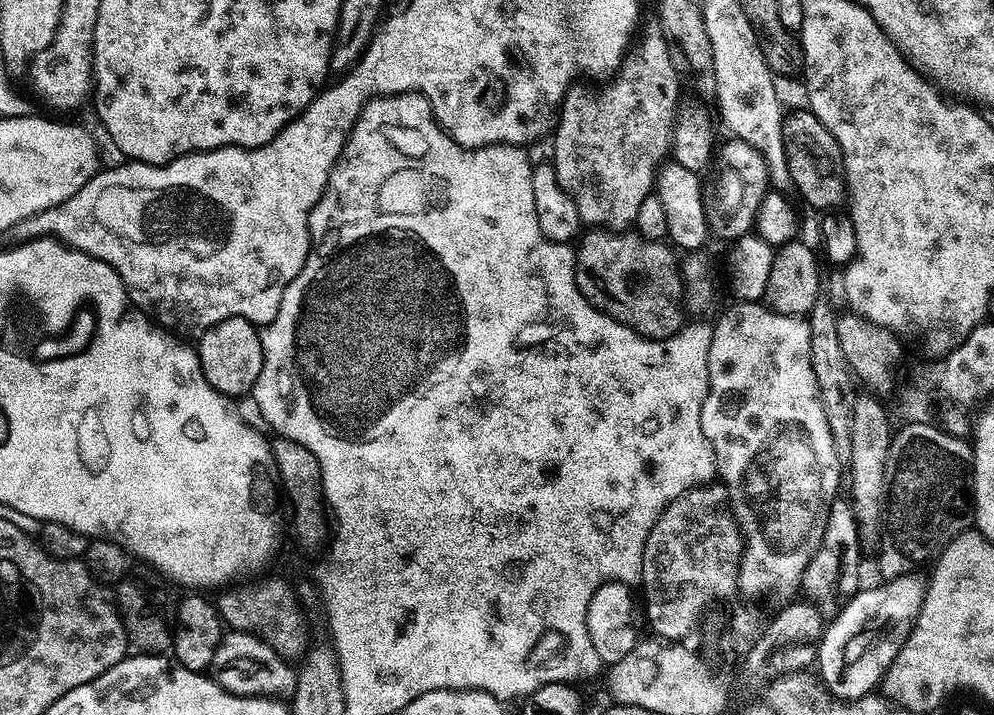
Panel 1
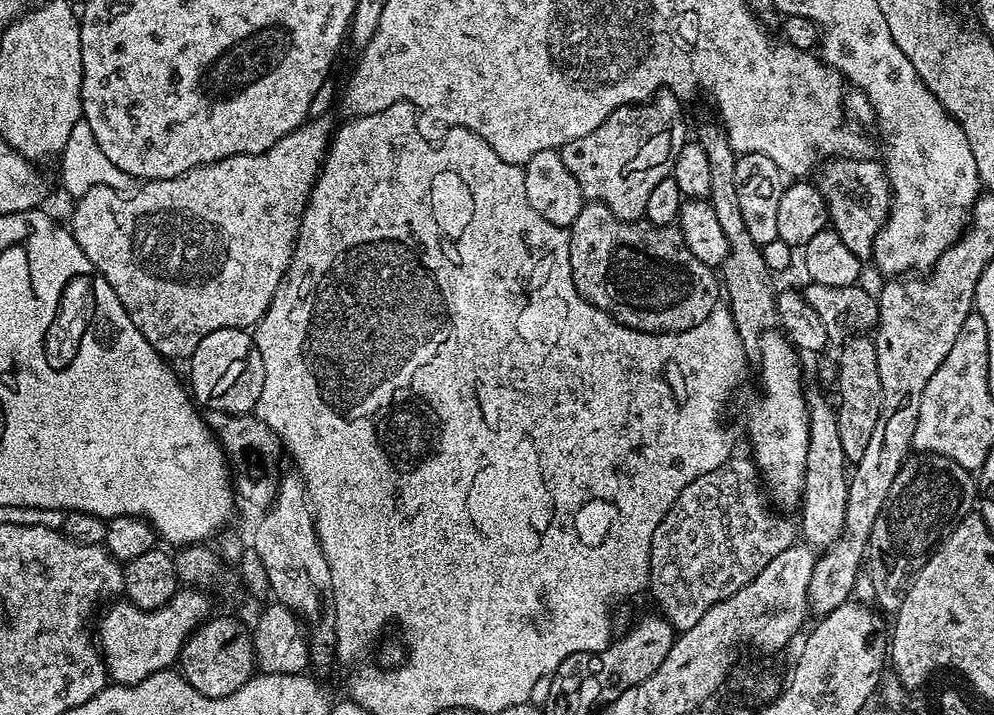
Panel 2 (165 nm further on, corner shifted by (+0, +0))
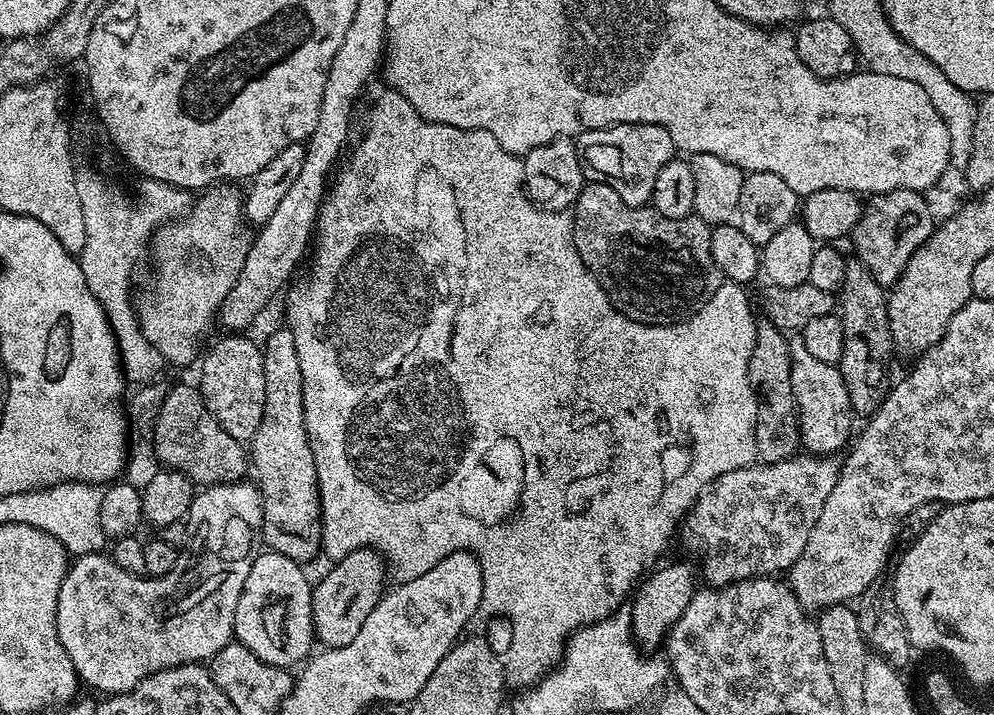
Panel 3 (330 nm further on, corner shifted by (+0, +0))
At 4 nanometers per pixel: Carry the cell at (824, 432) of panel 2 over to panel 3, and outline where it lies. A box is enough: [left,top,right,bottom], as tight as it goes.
[790,339,854,456]

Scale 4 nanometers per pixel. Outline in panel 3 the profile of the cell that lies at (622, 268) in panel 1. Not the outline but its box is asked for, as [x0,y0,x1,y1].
[572,182,722,324]

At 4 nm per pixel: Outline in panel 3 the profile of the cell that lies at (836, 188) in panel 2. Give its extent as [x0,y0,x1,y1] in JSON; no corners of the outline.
[850,190,934,286]

